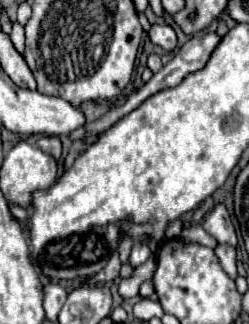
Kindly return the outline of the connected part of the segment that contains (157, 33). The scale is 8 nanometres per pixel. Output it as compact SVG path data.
M153 24L147 34L149 34L149 40L153 44L161 46L167 52L171 52L175 48L175 44L177 44L177 36L175 36L175 32L173 32L173 28L169 24Z

